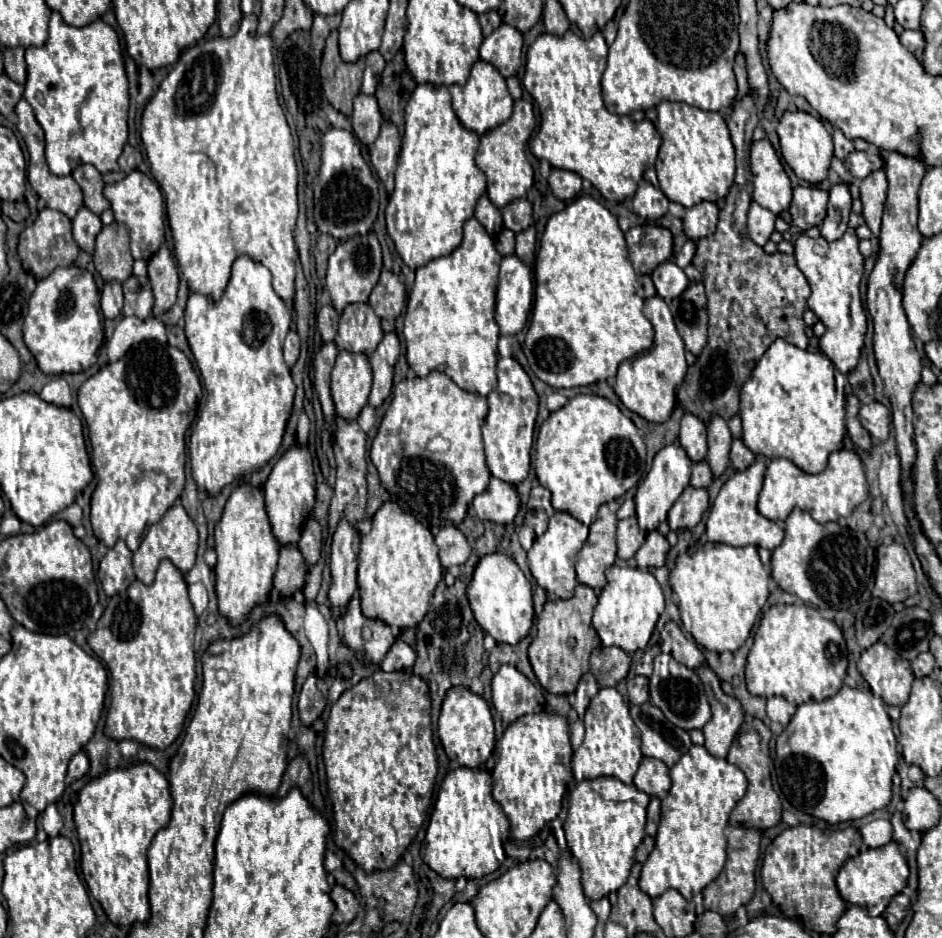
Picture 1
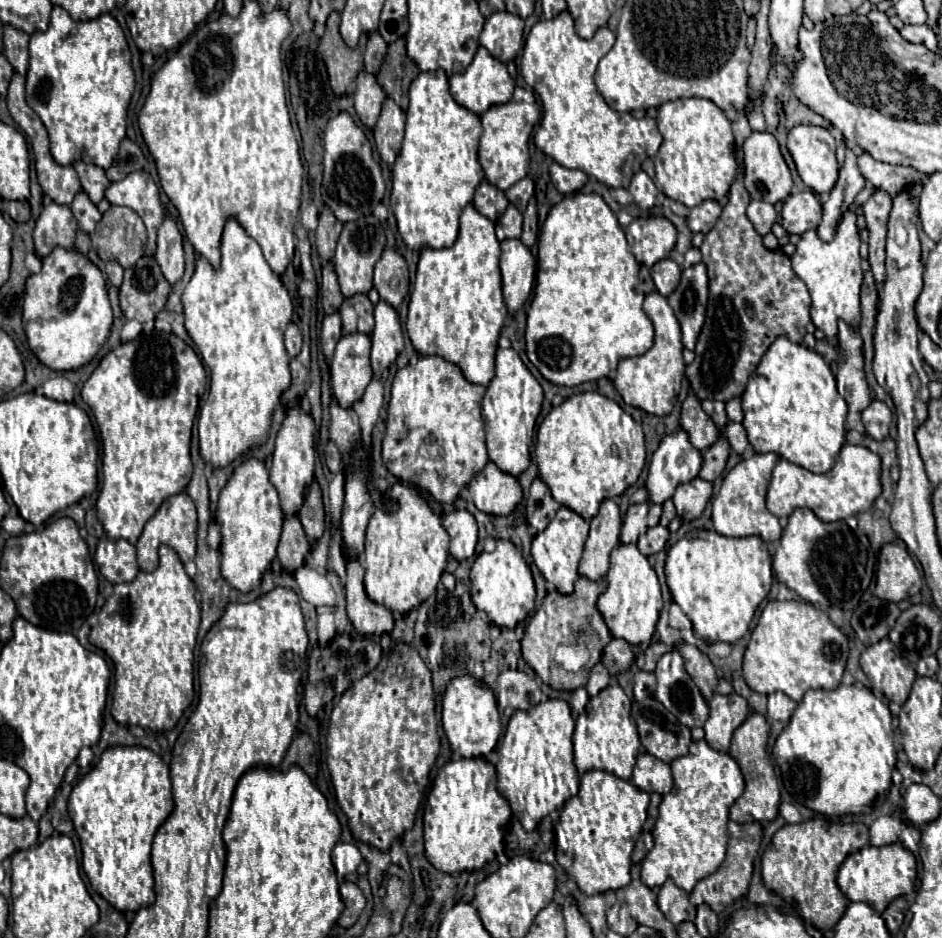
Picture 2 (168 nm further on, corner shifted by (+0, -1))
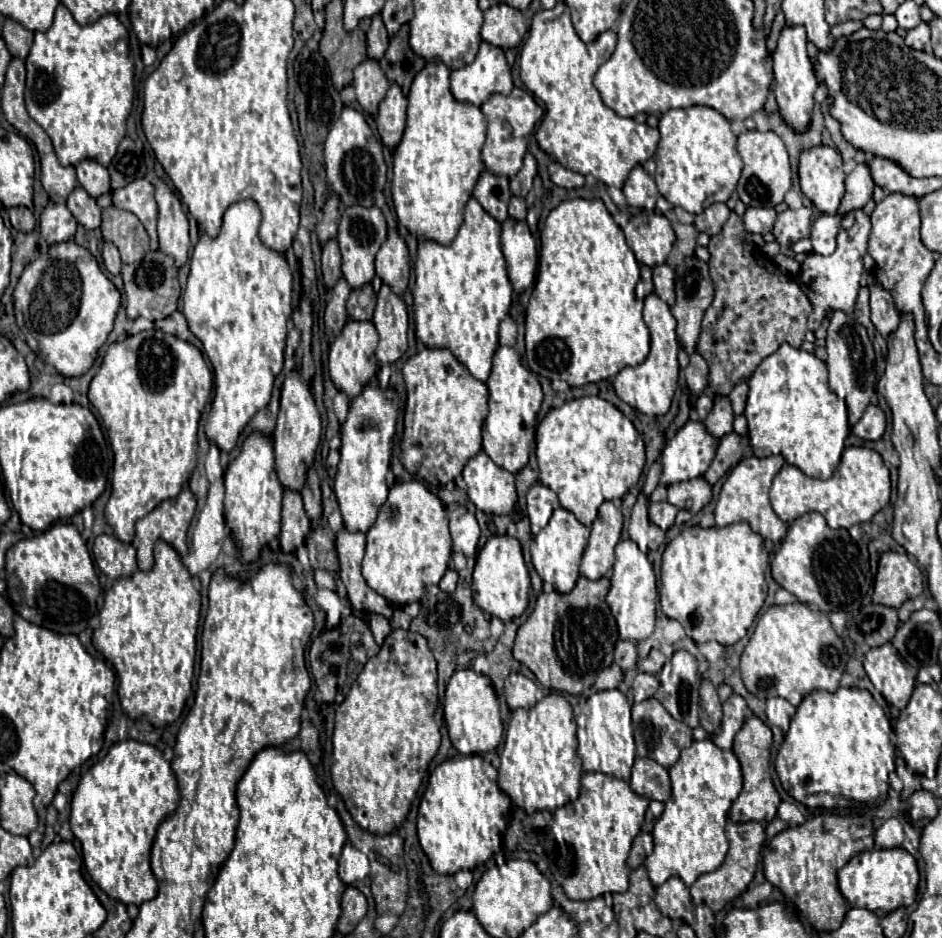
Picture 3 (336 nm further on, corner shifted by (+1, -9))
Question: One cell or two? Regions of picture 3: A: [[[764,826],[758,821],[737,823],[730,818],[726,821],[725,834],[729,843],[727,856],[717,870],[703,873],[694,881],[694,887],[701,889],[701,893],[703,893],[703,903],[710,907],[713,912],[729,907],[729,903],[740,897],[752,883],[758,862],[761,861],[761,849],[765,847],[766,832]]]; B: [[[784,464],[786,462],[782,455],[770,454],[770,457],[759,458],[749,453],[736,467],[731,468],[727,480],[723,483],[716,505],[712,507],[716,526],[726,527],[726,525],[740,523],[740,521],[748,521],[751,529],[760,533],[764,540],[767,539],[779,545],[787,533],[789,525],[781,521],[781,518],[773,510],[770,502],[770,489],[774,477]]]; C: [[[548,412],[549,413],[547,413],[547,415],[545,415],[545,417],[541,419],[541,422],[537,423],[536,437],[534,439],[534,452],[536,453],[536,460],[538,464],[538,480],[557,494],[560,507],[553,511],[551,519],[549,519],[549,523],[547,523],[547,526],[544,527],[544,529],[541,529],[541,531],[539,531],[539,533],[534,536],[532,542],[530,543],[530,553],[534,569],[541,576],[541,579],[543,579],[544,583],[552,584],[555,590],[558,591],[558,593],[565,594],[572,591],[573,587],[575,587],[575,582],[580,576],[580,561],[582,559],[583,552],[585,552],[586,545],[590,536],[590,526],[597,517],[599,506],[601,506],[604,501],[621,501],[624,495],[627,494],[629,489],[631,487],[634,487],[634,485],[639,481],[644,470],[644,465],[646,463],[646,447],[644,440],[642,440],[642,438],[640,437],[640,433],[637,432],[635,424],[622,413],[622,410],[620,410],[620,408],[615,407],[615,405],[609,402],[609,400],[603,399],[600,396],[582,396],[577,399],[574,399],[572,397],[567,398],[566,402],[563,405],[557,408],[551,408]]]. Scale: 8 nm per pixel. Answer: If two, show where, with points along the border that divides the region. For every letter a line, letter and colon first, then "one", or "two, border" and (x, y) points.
A: one
B: one
C: two, border (560, 506), (562, 505), (566, 508), (589, 528)

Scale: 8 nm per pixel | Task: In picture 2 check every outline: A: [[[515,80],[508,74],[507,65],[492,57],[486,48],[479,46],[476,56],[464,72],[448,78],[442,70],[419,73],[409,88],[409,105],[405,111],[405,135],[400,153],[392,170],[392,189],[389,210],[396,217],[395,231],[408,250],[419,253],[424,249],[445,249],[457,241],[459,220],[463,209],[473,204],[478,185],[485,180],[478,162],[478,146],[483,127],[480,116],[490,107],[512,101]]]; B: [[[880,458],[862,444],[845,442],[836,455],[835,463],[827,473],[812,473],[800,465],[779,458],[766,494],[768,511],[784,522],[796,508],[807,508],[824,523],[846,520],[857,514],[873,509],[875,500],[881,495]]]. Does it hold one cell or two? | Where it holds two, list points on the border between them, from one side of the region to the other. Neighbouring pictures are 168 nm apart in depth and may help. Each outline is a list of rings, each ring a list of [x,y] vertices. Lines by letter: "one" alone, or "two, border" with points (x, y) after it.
A: two, border (449, 78), (448, 90), (451, 96), (461, 106), (479, 116)
B: one

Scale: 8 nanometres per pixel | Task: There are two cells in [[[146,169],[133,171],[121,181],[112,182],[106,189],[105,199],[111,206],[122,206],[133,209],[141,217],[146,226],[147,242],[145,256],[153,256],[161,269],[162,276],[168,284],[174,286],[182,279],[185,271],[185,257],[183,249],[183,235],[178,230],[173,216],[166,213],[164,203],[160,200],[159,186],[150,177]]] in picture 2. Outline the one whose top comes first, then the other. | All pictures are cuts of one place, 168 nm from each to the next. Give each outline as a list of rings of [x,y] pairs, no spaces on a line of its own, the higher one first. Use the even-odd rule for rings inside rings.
[[[146,169],[133,171],[121,181],[112,182],[105,192],[111,206],[128,207],[141,217],[147,232],[145,256],[155,254],[158,228],[166,214],[159,186],[150,176]]]
[[[166,213],[164,222],[158,228],[157,249],[153,257],[161,269],[162,276],[171,286],[178,284],[185,271],[182,236],[173,216]]]

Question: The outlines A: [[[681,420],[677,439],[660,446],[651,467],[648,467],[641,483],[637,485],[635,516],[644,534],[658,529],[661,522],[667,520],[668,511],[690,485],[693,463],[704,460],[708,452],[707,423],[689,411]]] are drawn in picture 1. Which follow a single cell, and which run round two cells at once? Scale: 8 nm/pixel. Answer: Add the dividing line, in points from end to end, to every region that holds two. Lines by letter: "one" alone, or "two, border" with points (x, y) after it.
A: two, border (677, 439), (683, 447), (685, 454), (693, 462)

